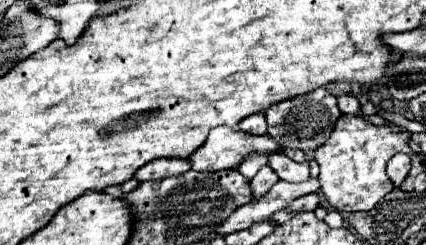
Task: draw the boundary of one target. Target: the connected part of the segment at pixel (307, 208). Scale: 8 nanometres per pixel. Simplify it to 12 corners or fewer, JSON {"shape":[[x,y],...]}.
{"shape":[[308,194],[294,204],[290,212],[314,212],[320,206],[320,194]]}

